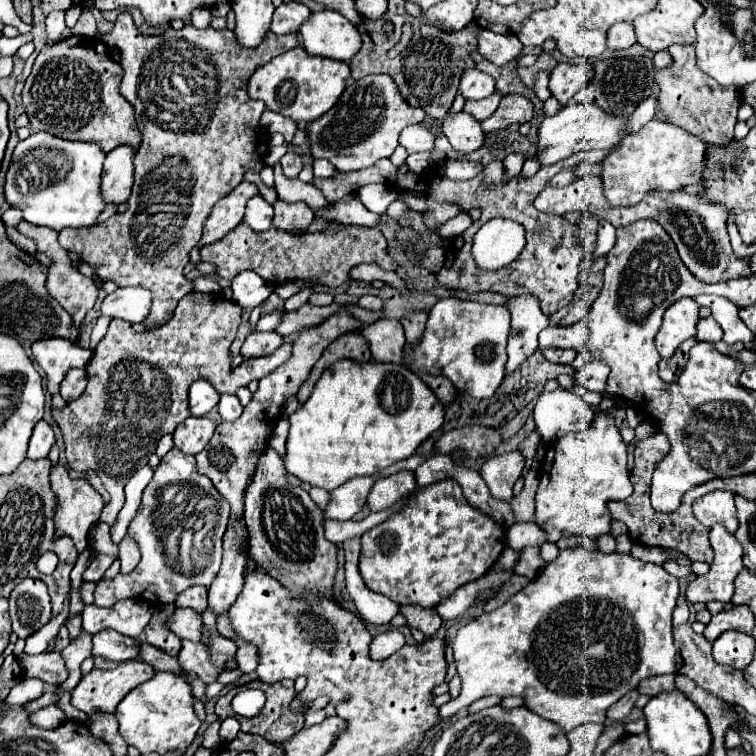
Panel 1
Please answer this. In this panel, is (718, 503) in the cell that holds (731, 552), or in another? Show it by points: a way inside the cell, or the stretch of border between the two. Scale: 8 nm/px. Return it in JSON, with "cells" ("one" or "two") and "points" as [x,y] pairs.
{"cells":"two","points":[[709,529],[712,529],[713,527],[715,527],[716,524],[720,523],[721,527],[725,528],[725,531],[728,531],[730,534],[734,535]]}

